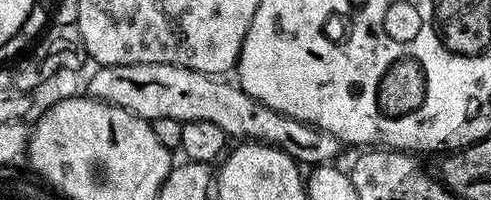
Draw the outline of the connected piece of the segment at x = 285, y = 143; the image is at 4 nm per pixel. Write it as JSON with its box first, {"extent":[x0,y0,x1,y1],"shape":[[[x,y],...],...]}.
{"extent":[87,63,342,165],"shape":[[[165,63],[97,66],[95,70],[88,83],[87,94],[91,98],[126,109],[140,119],[151,121],[158,117],[174,117],[174,121],[179,123],[214,121],[214,125],[219,125],[222,133],[233,140],[269,143],[272,147],[282,149],[282,153],[301,165],[331,164],[335,160],[332,158],[342,150],[341,141],[334,137],[334,133],[326,133],[326,129],[312,127],[309,123],[286,117],[286,113],[278,113],[262,105],[235,82],[227,83],[229,80],[224,77]]]}

